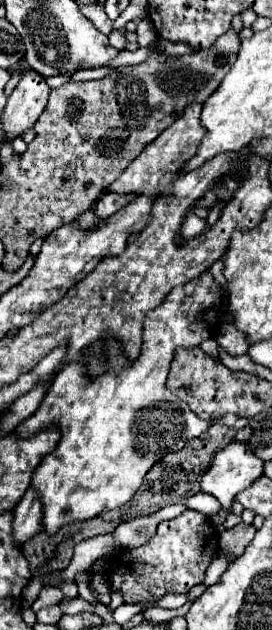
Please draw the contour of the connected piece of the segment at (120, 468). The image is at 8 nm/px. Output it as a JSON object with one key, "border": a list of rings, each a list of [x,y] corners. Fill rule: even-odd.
{"border":[[[207,270],[193,282],[173,288],[171,294],[167,294],[167,298],[161,302],[161,306],[157,306],[155,312],[147,314],[143,322],[143,346],[135,362],[127,362],[121,348],[113,340],[97,344],[97,356],[107,364],[107,372],[95,380],[89,380],[85,376],[85,366],[81,366],[81,362],[65,366],[55,376],[55,382],[47,392],[49,406],[45,398],[37,412],[19,424],[17,436],[21,438],[29,438],[51,426],[59,428],[61,432],[59,446],[45,458],[45,462],[41,462],[31,482],[31,488],[37,492],[43,506],[41,526],[45,528],[47,536],[55,536],[57,530],[65,524],[89,520],[101,512],[127,504],[141,486],[143,476],[151,470],[155,462],[159,462],[167,452],[181,450],[187,440],[197,438],[211,426],[209,420],[201,420],[197,414],[193,414],[175,394],[169,394],[169,390],[165,390],[165,380],[177,346],[193,348],[199,346],[201,340],[213,336],[219,324],[221,302],[223,296],[219,292],[219,284],[211,278]]]}

